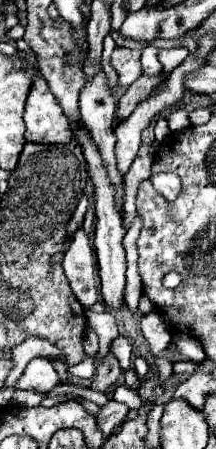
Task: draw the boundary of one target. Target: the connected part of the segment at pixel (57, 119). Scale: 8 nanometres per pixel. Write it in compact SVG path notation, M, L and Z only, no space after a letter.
M36 77L34 85L30 89L26 111L24 111L24 123L26 123L26 141L28 143L70 143L72 139L72 127L68 119L64 119L60 105L56 103L52 91L48 89L48 83L44 77Z

